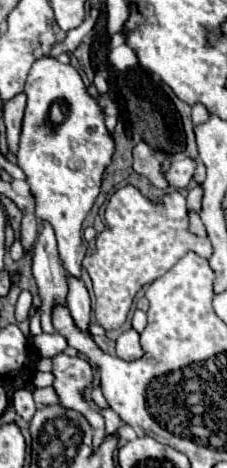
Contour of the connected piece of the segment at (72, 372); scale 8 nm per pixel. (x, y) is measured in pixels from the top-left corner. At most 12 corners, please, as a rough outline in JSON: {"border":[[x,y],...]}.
{"border":[[54,356],[60,404],[80,410],[94,428],[104,438],[104,418],[84,400],[92,366],[82,356]]}

